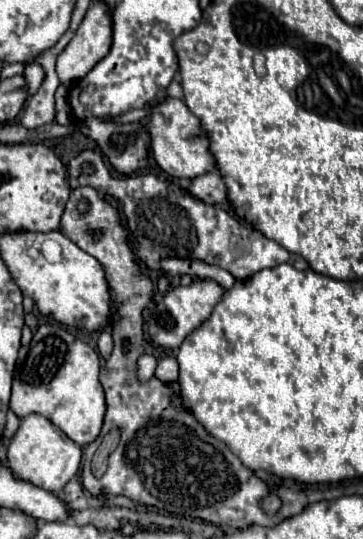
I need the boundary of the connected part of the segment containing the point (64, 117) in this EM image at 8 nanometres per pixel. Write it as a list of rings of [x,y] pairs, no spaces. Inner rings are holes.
[[[62,85],[56,91],[56,123],[60,123],[60,125],[70,123],[70,107],[66,101],[66,89]]]

